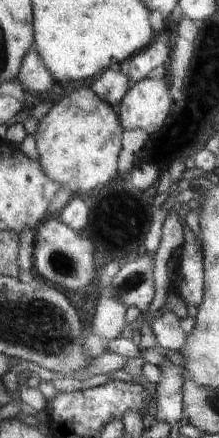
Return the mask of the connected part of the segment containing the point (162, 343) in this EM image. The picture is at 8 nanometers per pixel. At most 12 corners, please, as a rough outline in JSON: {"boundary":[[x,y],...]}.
{"boundary":[[172,311],[151,318],[155,344],[180,351],[186,339]]}

